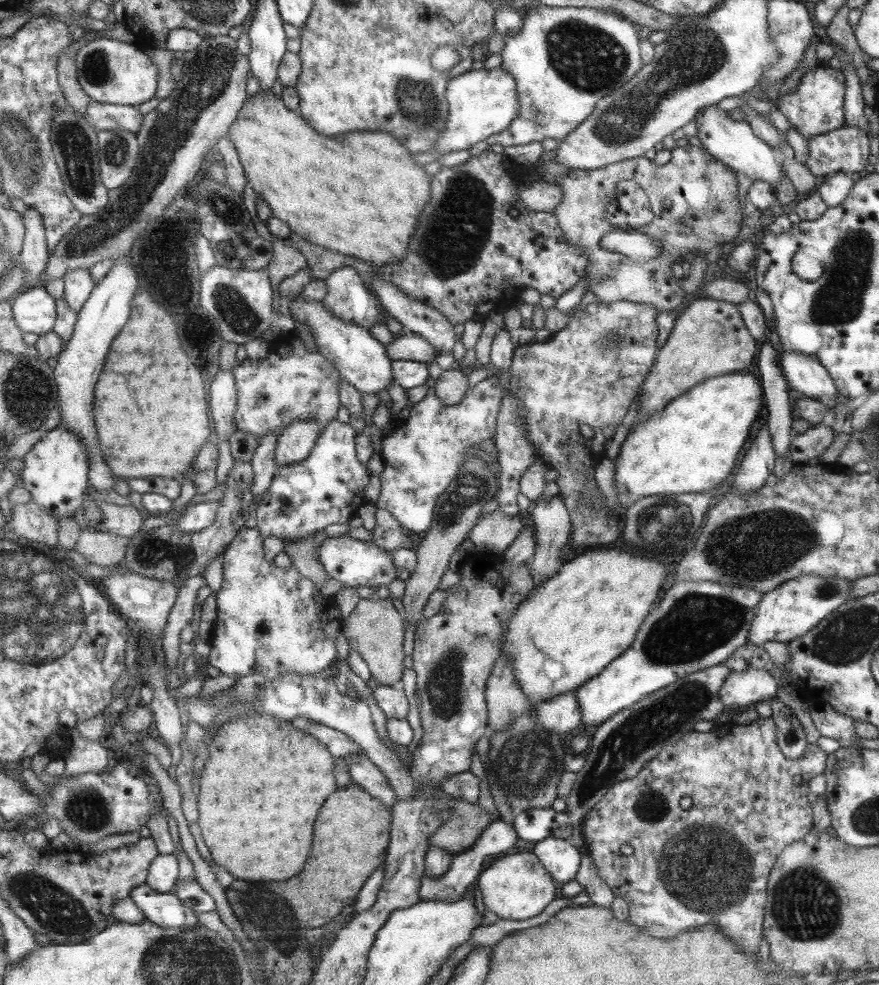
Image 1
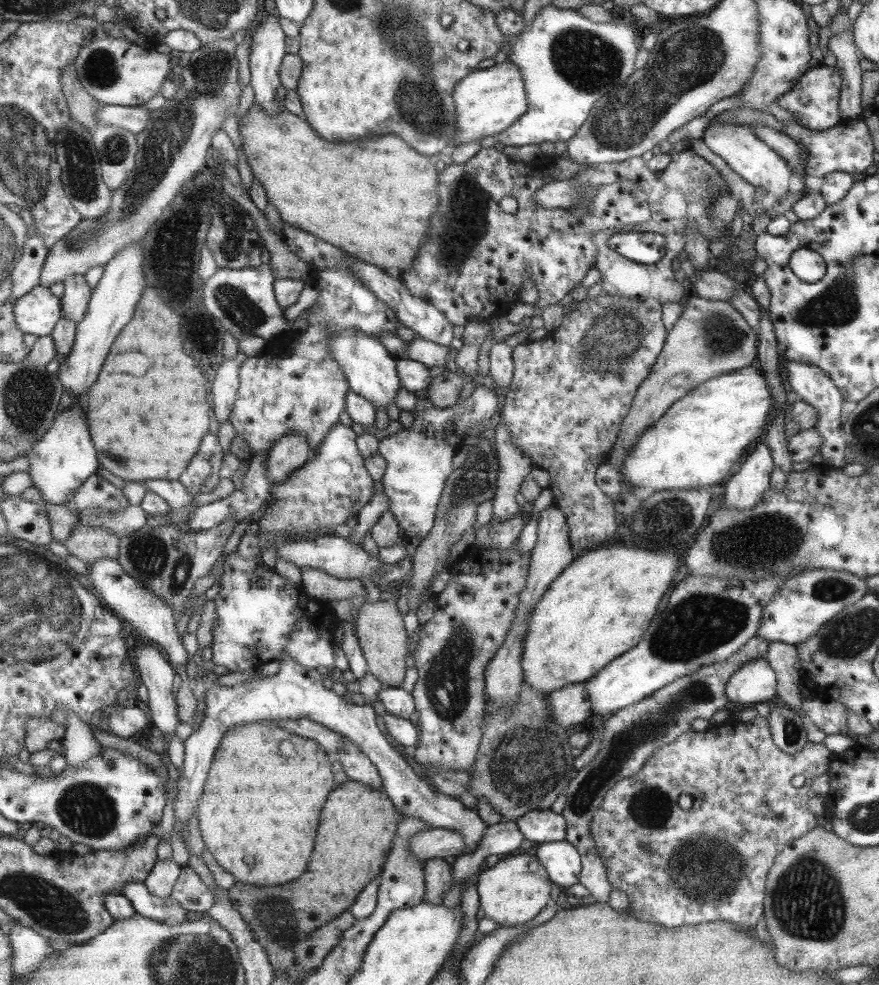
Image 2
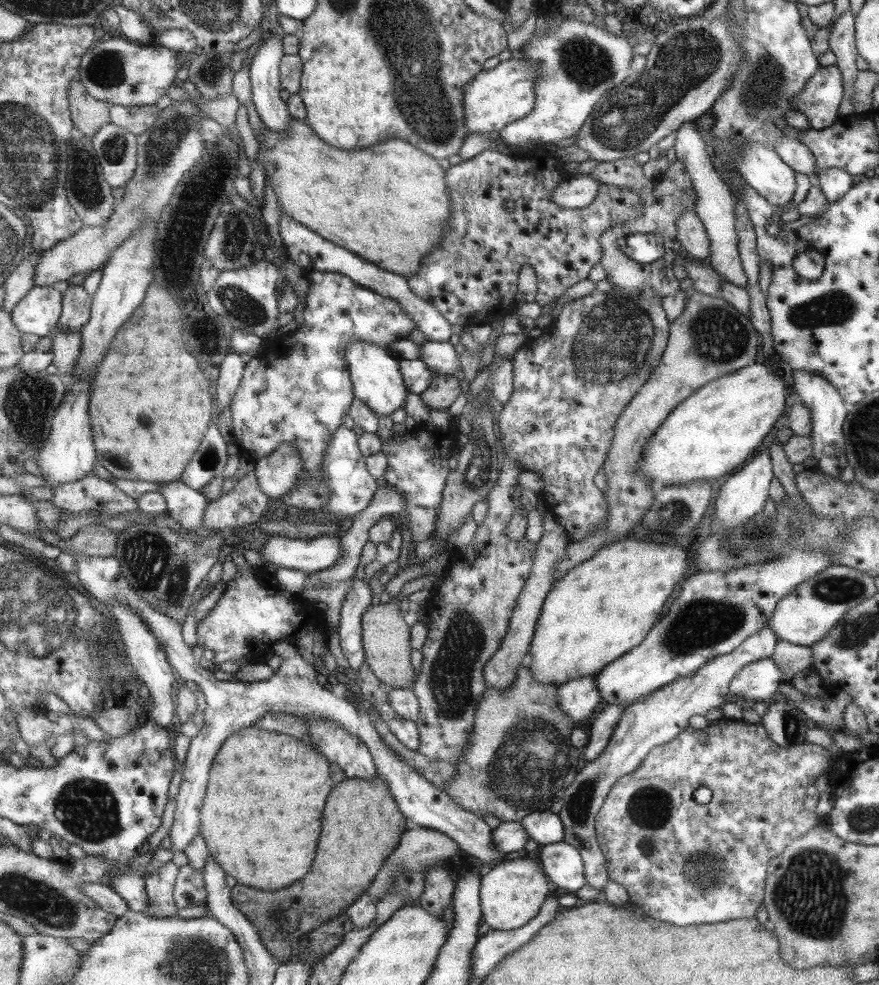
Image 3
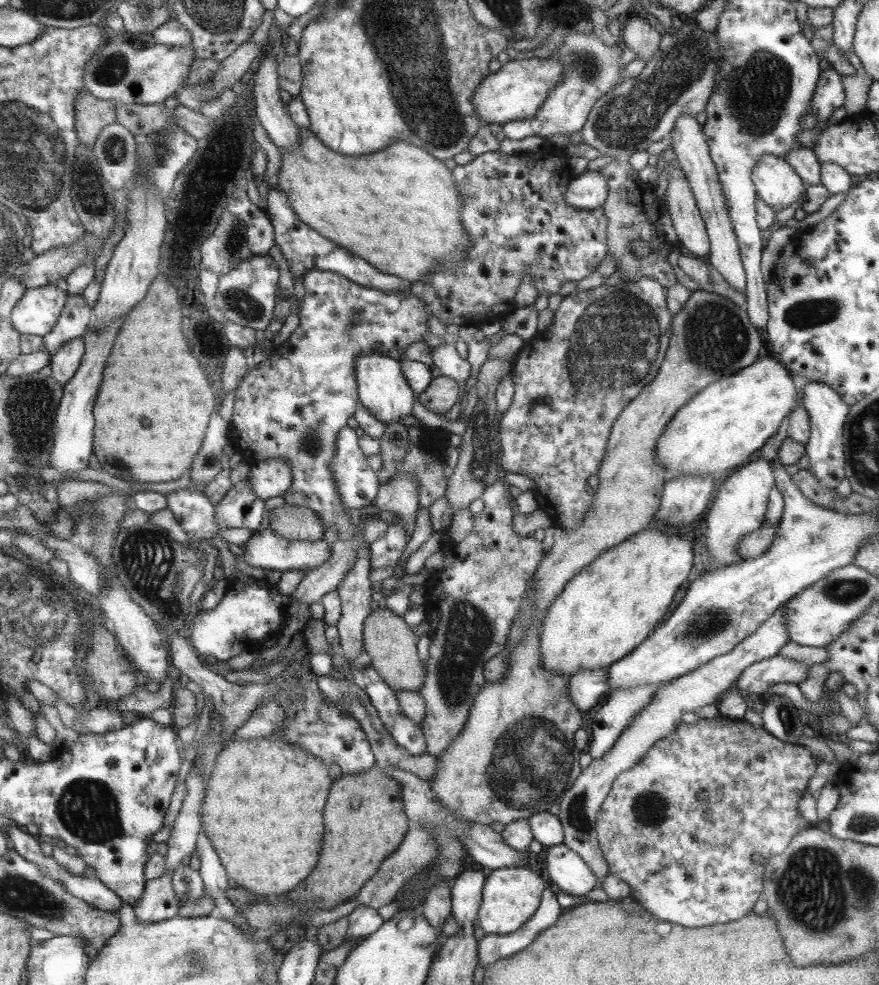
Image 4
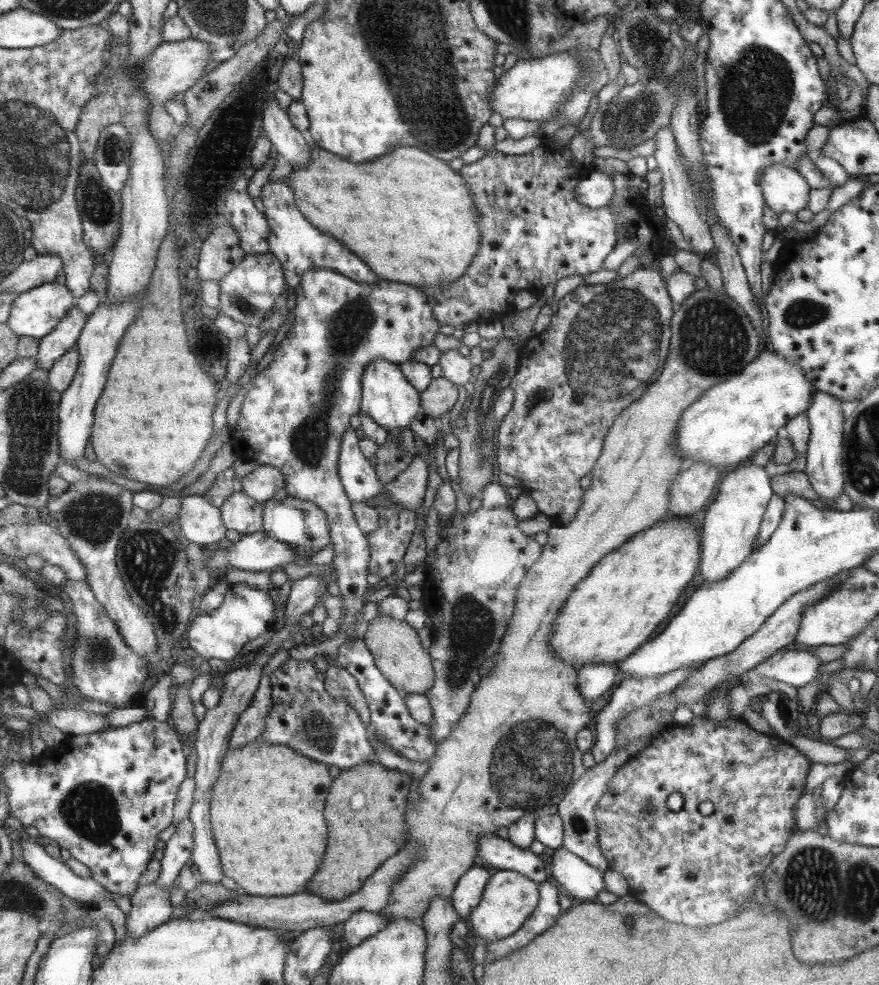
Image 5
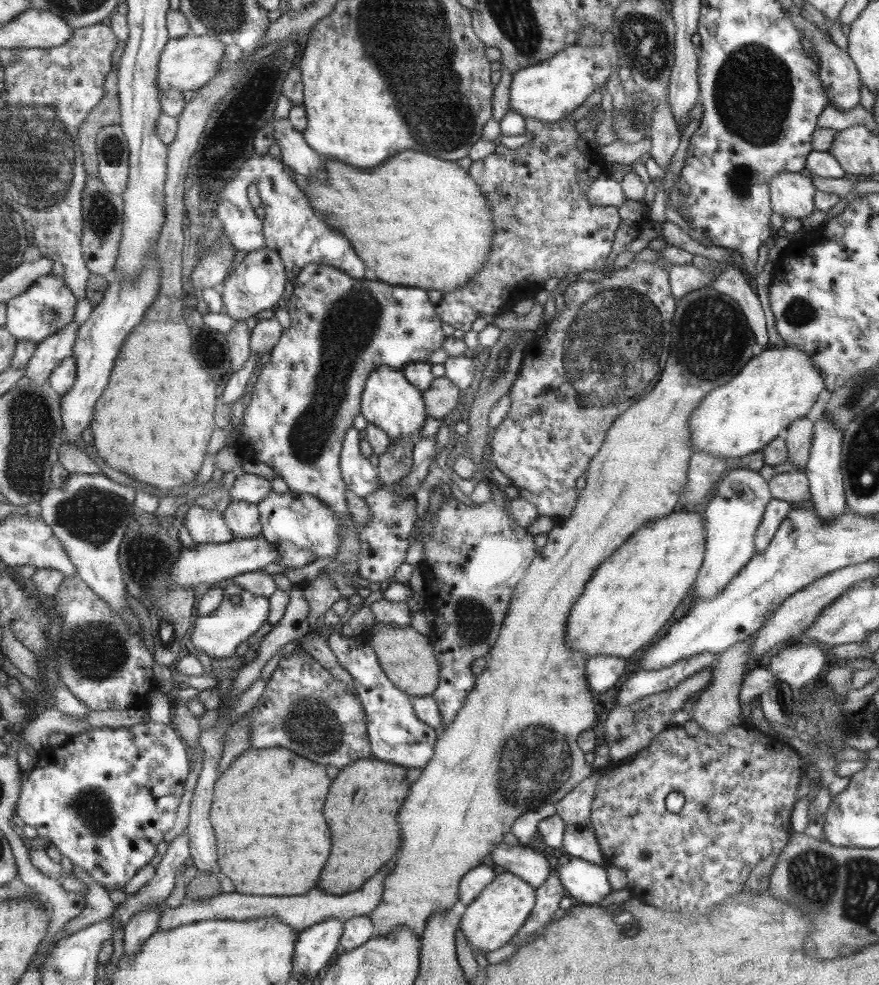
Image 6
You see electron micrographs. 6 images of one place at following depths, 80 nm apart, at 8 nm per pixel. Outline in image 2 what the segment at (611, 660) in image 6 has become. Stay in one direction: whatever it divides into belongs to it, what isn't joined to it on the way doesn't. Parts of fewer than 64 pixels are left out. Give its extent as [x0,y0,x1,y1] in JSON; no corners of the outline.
[547,683,590,729]

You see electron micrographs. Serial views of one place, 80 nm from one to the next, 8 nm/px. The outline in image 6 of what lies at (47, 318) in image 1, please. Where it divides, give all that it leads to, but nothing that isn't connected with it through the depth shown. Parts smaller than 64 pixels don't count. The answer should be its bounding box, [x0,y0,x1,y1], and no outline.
[5,274,80,342]

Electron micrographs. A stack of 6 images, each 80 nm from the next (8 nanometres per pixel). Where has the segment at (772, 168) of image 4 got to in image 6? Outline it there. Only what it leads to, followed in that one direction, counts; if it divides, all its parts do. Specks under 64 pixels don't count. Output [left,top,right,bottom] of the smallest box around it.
[769,172,815,221]

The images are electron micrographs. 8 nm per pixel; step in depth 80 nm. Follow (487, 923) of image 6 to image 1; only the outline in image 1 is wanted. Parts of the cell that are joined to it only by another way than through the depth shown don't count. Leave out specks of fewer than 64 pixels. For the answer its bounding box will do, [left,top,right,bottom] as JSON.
[476,852,555,920]

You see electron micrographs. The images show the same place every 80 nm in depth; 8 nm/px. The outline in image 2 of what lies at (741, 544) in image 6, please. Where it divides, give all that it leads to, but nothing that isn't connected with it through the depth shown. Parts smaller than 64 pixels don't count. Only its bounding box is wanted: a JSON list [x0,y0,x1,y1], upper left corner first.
[723,438,774,512]

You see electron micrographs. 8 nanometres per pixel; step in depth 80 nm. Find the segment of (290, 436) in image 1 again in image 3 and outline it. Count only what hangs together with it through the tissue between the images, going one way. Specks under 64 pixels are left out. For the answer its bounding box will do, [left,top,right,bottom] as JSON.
[254,443,302,499]

